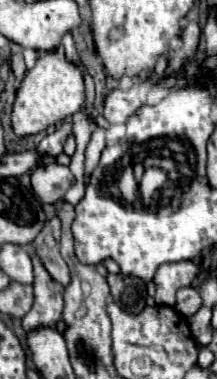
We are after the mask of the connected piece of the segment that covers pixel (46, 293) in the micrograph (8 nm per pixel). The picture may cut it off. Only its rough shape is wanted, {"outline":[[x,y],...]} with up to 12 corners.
{"outline":[[34,247],[34,305],[24,331],[56,327],[64,287],[44,269]]}

